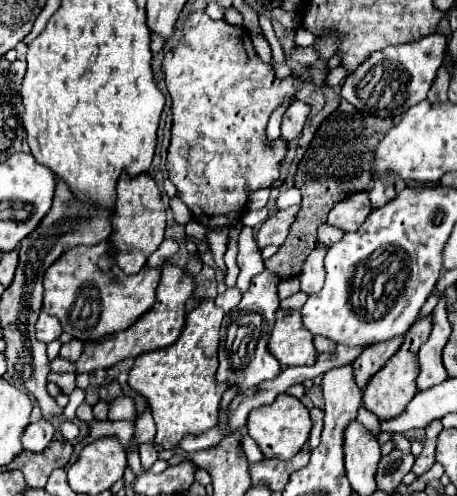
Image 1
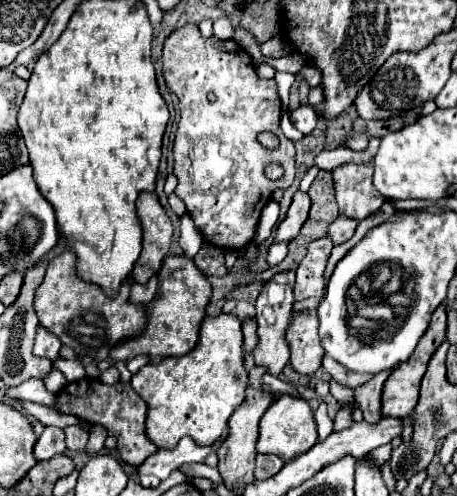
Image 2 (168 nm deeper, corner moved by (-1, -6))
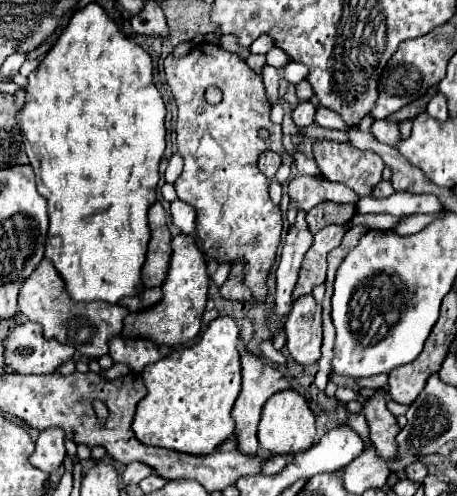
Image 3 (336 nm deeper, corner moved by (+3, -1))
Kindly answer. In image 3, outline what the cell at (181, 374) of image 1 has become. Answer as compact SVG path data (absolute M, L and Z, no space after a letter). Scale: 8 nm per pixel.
M218 317L208 323L206 331L202 333L196 345L174 349L170 351L170 355L162 357L160 361L146 365L142 371L142 381L148 393L138 403L136 417L132 423L132 431L136 439L142 441L144 445L166 447L166 449L194 453L194 455L212 453L224 439L228 439L234 433L234 421L230 417L230 411L240 393L240 383L242 383L238 339L240 339L238 323L232 317Z

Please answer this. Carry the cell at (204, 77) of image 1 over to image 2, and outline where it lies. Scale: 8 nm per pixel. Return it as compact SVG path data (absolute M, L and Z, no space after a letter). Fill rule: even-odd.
M186 24L166 38L162 62L164 62L166 84L180 100L178 104L180 124L178 124L178 132L174 140L174 174L178 176L178 186L174 194L186 204L186 212L194 218L198 230L204 234L204 240L208 244L218 246L222 250L242 250L250 244L250 240L256 234L264 198L268 202L276 188L286 190L288 186L292 186L296 178L294 144L280 130L280 106L282 104L280 104L280 96L276 90L276 82L262 80L256 74L252 58L238 42L218 40L214 36L204 40L200 36L198 26L194 24ZM210 92L216 94L214 102L208 100ZM264 130L274 132L280 138L280 146L276 150L268 150L256 140L256 136ZM270 162L282 164L284 168L282 180L272 182L266 178L264 170Z

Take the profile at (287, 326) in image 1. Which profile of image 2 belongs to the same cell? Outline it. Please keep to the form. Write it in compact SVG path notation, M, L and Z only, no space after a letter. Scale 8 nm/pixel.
M316 310L294 312L286 332L292 356L290 366L298 374L314 374L322 366L324 348L318 340L318 316Z

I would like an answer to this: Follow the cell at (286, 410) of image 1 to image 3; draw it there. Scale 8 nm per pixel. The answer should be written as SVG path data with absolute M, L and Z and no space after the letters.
M286 389L282 393L274 393L266 401L262 419L258 425L258 441L264 451L268 451L272 455L294 455L298 451L306 451L308 447L312 447L314 435L316 435L314 415L308 407L308 401L300 393Z

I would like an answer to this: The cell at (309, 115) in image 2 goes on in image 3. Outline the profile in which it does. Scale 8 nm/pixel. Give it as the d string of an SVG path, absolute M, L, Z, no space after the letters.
M300 101L298 107L292 111L292 119L298 127L308 127L314 123L314 113L316 113L316 107L310 101Z

